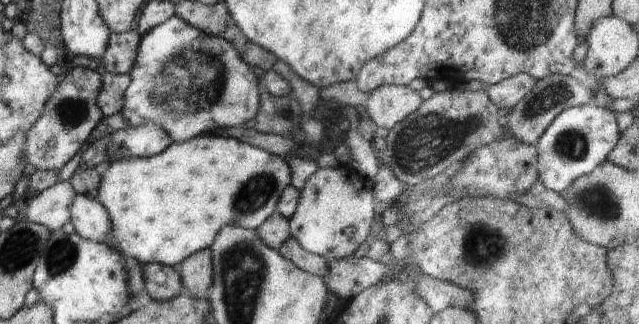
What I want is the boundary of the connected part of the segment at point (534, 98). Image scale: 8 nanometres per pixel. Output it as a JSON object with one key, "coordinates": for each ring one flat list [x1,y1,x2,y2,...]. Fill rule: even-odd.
{"coordinates":[[549,75,542,79,536,79,532,91,512,108,511,114,503,122,507,135,513,135,521,143,536,145,547,127,563,110,591,103,593,103,593,94,582,82,574,79,571,75]]}

